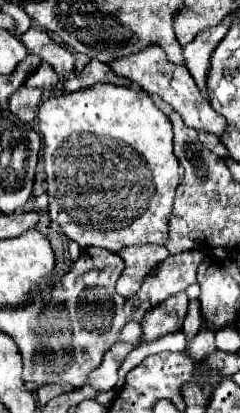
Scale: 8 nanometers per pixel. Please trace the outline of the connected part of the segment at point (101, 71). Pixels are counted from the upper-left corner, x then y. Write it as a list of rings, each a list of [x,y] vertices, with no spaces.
[[[91,59],[91,63],[85,65],[83,73],[65,81],[65,93],[73,93],[77,89],[85,89],[95,83],[109,83],[109,81],[115,85],[125,85],[125,87],[133,85],[133,81],[129,81],[127,77],[117,77],[115,73],[111,73],[107,63],[101,63],[99,59]]]

